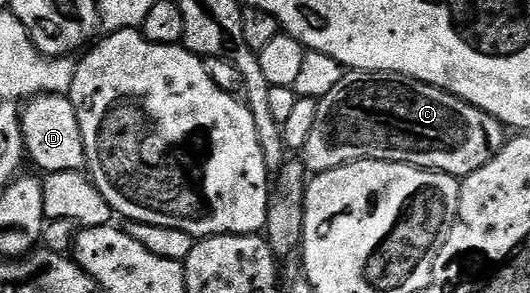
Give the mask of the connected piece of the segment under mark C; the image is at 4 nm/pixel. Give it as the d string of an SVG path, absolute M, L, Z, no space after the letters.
M344 72L341 83L337 83L329 95L318 98L318 103L313 132L309 139L305 139L305 147L301 151L303 168L311 175L348 165L350 161L368 160L400 161L418 169L433 169L462 179L485 167L485 163L501 151L505 140L505 126L498 117L473 107L452 93L412 77L404 77L401 73Z

